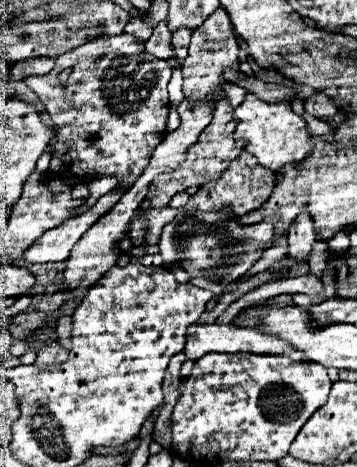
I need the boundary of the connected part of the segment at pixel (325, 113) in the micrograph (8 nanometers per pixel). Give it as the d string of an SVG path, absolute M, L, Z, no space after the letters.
M322 93L307 98L304 107L307 113L320 120L324 117L333 117L339 111L336 102Z

